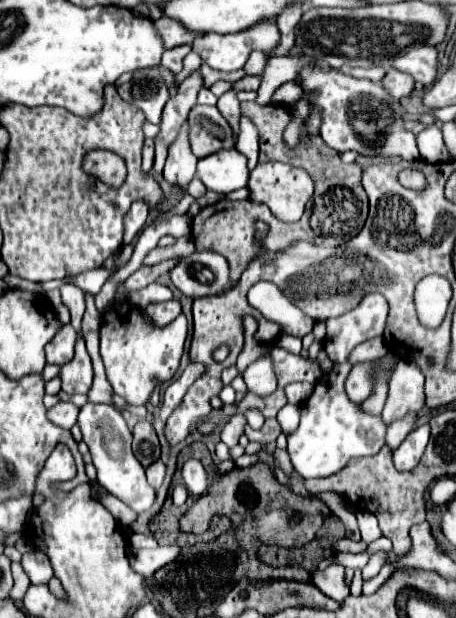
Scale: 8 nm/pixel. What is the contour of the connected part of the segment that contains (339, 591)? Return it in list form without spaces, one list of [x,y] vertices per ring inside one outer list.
[[[330,564],[324,572],[314,572],[314,584],[332,600],[342,602],[350,592],[346,586],[344,567],[337,564]]]

